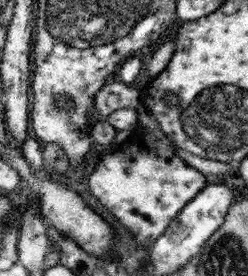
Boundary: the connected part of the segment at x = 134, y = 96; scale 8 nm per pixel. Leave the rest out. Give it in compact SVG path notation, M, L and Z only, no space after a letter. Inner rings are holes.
M118 79L109 81L95 94L95 106L99 109L99 119L95 122L106 121L108 115L117 109L137 108L142 97L140 92L137 88L126 85Z

